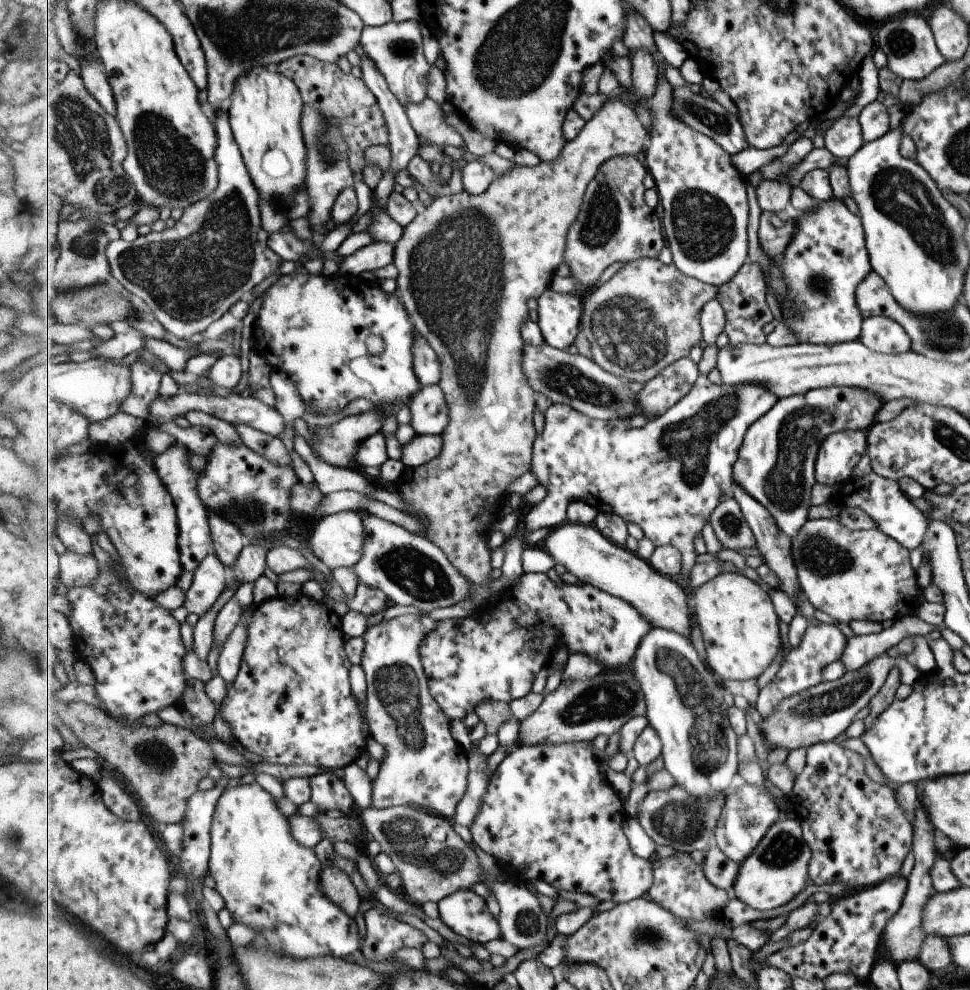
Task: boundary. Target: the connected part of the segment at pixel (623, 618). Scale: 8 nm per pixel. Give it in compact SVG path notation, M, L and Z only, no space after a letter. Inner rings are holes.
M525 573L519 582L515 584L515 600L513 596L504 596L497 600L491 599L484 603L484 606L480 609L472 611L463 618L455 618L436 622L437 626L435 630L427 633L427 638L424 640L424 644L421 644L421 660L424 661L425 674L428 676L429 688L431 689L433 698L437 700L437 704L441 705L444 709L445 714L449 715L451 720L462 720L471 712L476 712L480 704L483 704L485 700L496 700L497 702L511 702L511 700L523 698L531 692L531 686L535 682L535 676L539 674L539 670L547 668L550 659L553 654L557 651L557 645L564 644L567 651L573 654L585 654L585 656L591 656L597 664L603 664L603 668L606 669L624 669L631 666L634 656L636 655L637 648L641 646L645 634L649 632L651 628L654 628L653 624L649 622L648 617L644 617L635 606L629 604L629 601L621 600L621 597L613 596L610 592L605 592L604 589L597 588L591 584L580 583L580 584L565 584L557 587L551 578L546 573ZM516 622L519 622L521 626L529 623L531 626L531 636L535 634L534 640L525 640L525 630L517 629ZM541 626L543 626L543 644L537 642L537 634L541 634Z

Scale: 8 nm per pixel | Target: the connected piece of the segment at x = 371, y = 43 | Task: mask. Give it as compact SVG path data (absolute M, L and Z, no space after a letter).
M409 20L400 23L391 21L380 27L366 25L360 42L367 56L385 76L391 92L399 98L404 107L409 102L422 103L428 97L427 88L429 88L429 72L432 64L424 52L424 33L420 27L422 23L422 21Z

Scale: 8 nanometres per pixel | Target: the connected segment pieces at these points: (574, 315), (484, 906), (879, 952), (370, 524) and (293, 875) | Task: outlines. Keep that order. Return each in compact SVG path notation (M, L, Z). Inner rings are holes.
M548 289L538 299L537 324L545 340L558 349L576 344L582 331L584 302L571 293L559 293Z
M461 890L438 902L440 920L455 933L481 945L502 938L500 921L489 908L486 898L473 890Z
M915 803L913 808L912 828L912 846L910 850L913 853L914 863L911 872L906 876L907 886L897 912L887 921L883 928L883 932L877 942L877 950L875 950L875 960L889 960L891 964L901 964L901 962L917 961L917 952L919 946L925 938L925 932L921 928L921 914L923 914L923 906L927 904L927 900L931 900L936 892L933 890L931 878L929 878L929 870L931 864L936 857L935 848L933 848L933 824L929 822L925 808Z
M363 513L362 518L367 540L363 544L363 558L352 566L357 586L367 584L380 588L395 604L413 606L426 613L455 606L473 596L472 580L432 540L375 514Z
M259 782L236 785L223 793L212 824L208 871L217 882L216 889L225 898L226 908L232 913L234 922L246 924L257 932L251 943L259 950L293 956L299 960L317 956L343 959L355 954L362 948L359 926L347 912L325 896L321 886L321 860L313 847L307 848L297 842L287 817L279 810L275 798Z

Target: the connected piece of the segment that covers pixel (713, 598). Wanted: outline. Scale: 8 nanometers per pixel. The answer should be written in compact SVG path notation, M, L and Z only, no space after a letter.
M736 572L717 575L701 588L694 589L693 600L696 622L704 640L706 662L715 676L719 680L736 681L759 678L775 660L775 656L779 654L779 648L782 647L781 628L779 628L779 621L782 620L773 604L772 595L765 592L755 581Z

